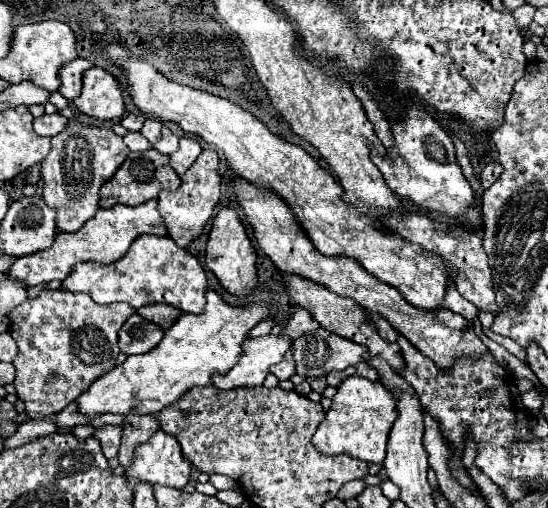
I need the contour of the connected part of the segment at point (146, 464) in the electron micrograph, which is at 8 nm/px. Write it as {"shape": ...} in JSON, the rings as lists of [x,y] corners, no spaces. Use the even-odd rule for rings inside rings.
{"shape":[[[157,430],[145,444],[137,446],[127,476],[149,484],[183,488],[189,482],[189,472],[191,464],[185,460],[177,438]]]}

